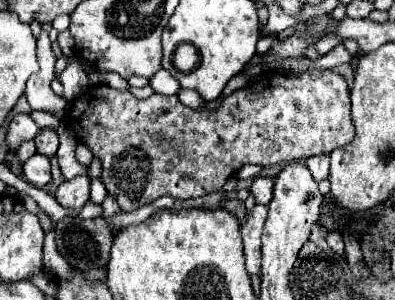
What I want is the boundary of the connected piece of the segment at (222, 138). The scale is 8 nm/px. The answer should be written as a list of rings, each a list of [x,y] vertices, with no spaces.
[[[308,69],[308,71],[300,73],[300,75],[286,73],[286,71],[270,71],[268,73],[268,80],[261,79],[258,83],[254,83],[252,87],[242,87],[242,89],[234,91],[214,111],[210,111],[210,109],[198,109],[198,111],[196,109],[188,109],[186,105],[180,103],[178,95],[166,97],[166,95],[154,93],[148,99],[136,99],[130,91],[118,91],[118,89],[112,89],[108,85],[96,85],[96,87],[90,87],[76,101],[70,103],[68,115],[66,115],[66,125],[68,123],[76,131],[76,137],[84,145],[88,145],[96,157],[100,157],[100,161],[102,161],[102,183],[106,185],[108,193],[118,201],[118,205],[120,205],[122,211],[134,211],[134,209],[138,209],[138,207],[142,207],[146,203],[156,201],[162,195],[168,195],[168,197],[174,197],[174,199],[182,199],[182,201],[184,199],[204,197],[204,195],[222,191],[222,187],[228,181],[228,177],[232,177],[234,173],[238,173],[248,163],[268,167],[268,165],[286,163],[286,161],[300,161],[300,159],[308,159],[312,155],[332,153],[334,149],[344,147],[344,145],[348,145],[354,139],[354,123],[352,123],[352,117],[350,117],[350,89],[346,85],[346,79],[342,75],[330,71],[330,69]]]

